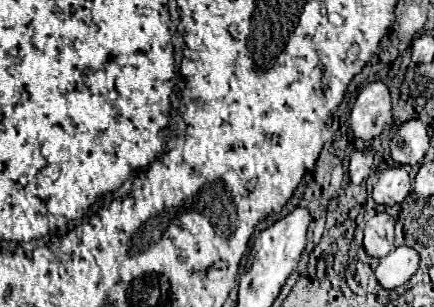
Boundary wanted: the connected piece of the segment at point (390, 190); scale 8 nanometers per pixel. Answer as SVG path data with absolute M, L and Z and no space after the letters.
M392 166L380 172L378 184L374 186L374 200L384 206L394 206L404 202L404 198L410 194L412 184L406 168Z

